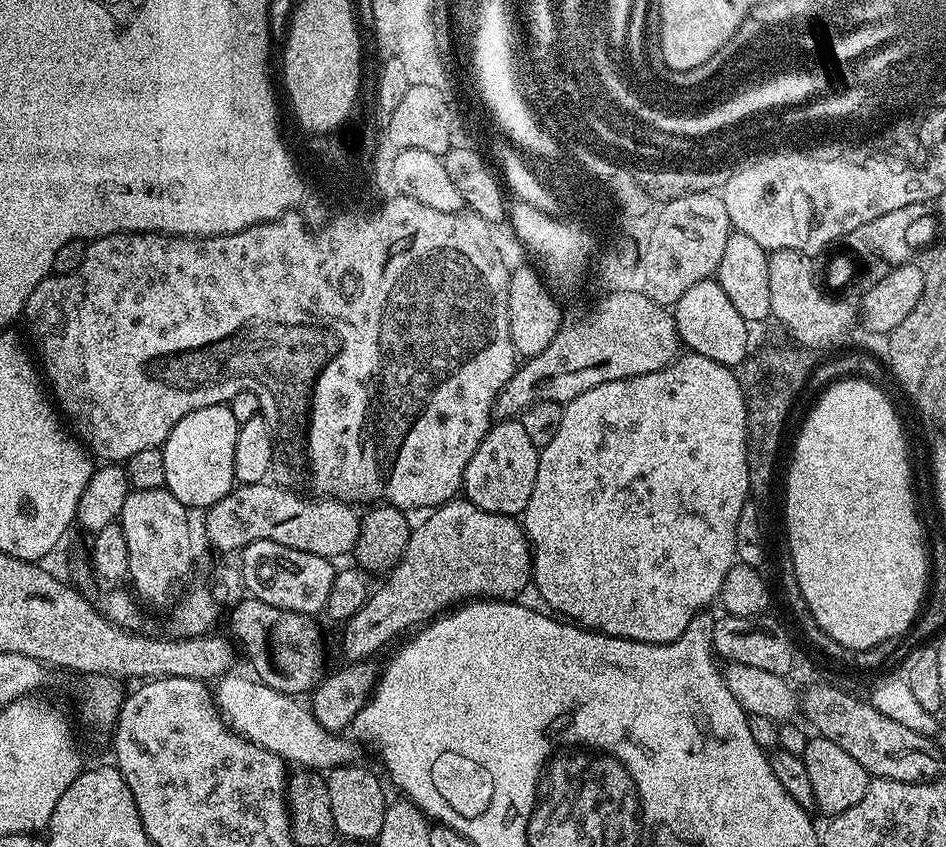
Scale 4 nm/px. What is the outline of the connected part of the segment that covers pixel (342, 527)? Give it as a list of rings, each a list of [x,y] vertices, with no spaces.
[[[275,482],[263,484],[242,484],[233,487],[226,498],[219,500],[212,508],[207,509],[204,520],[204,532],[208,540],[220,552],[239,553],[247,544],[254,542],[278,542],[278,546],[290,546],[294,550],[306,550],[329,558],[348,556],[353,551],[359,536],[360,519],[351,503],[335,498],[305,498],[301,493],[282,488]]]

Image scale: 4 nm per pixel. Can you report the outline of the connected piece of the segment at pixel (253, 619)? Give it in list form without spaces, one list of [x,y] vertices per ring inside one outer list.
[[[249,596],[238,600],[231,610],[229,633],[241,651],[246,652],[253,668],[251,671],[261,684],[298,698],[302,694],[309,695],[323,680],[326,670],[324,644],[320,628],[313,617],[282,610]]]

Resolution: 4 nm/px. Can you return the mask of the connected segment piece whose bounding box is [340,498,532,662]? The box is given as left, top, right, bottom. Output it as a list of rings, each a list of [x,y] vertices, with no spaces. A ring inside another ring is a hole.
[[[453,498],[427,516],[419,527],[411,529],[405,552],[383,577],[384,585],[377,592],[375,589],[351,618],[343,621],[340,648],[344,651],[345,661],[368,660],[379,648],[386,647],[399,632],[407,633],[413,626],[429,623],[463,602],[472,599],[512,600],[519,597],[516,595],[526,586],[529,587],[532,575],[531,545],[523,525],[515,517],[484,511],[463,498]]]

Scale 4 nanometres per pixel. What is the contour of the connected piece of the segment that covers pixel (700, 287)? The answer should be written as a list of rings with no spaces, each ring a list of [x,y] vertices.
[[[714,278],[695,283],[686,294],[678,298],[674,305],[674,315],[680,343],[689,353],[705,356],[730,369],[735,369],[747,358],[750,351],[746,346],[750,333],[749,321],[744,320],[738,310],[734,310],[734,302],[730,302],[726,290],[722,290]]]

